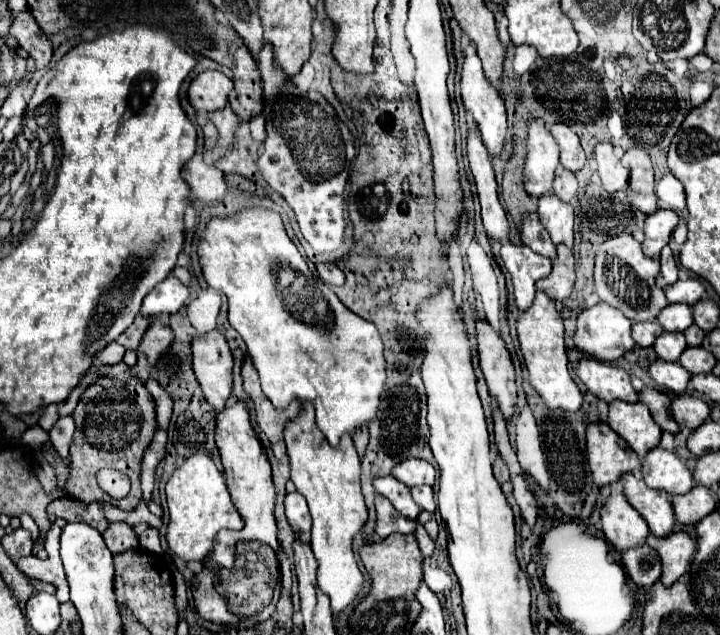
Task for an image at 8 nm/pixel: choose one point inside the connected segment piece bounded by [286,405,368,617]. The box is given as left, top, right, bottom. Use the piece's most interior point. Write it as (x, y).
(329, 477)

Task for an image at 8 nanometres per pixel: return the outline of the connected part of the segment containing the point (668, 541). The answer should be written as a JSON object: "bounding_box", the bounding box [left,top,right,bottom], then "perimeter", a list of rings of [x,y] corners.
{"bounding_box":[646,531,696,587],"perimeter":[[[682,531],[670,533],[670,537],[656,537],[648,535],[646,541],[650,547],[654,547],[662,559],[662,577],[660,581],[670,587],[676,583],[688,569],[696,553],[696,543]]]}

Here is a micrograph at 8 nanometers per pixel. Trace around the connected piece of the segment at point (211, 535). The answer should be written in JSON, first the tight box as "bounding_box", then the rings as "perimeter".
{"bounding_box":[166,453,244,561],"perimeter":[[[206,453],[188,457],[174,471],[166,483],[166,501],[170,511],[166,541],[172,553],[184,561],[204,561],[212,553],[212,545],[220,529],[240,531],[244,527],[244,521],[230,499],[224,475],[216,469],[214,461]]]}

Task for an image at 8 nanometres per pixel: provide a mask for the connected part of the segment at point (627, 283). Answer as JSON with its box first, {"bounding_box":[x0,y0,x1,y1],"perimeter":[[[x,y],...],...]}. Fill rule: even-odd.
{"bounding_box":[594,235,668,323],"perimeter":[[[618,235],[602,243],[596,251],[594,283],[600,301],[610,303],[620,309],[632,323],[654,321],[658,313],[668,305],[664,291],[656,287],[656,277],[660,271],[660,261],[650,259],[642,253],[640,243],[632,235]]]}

